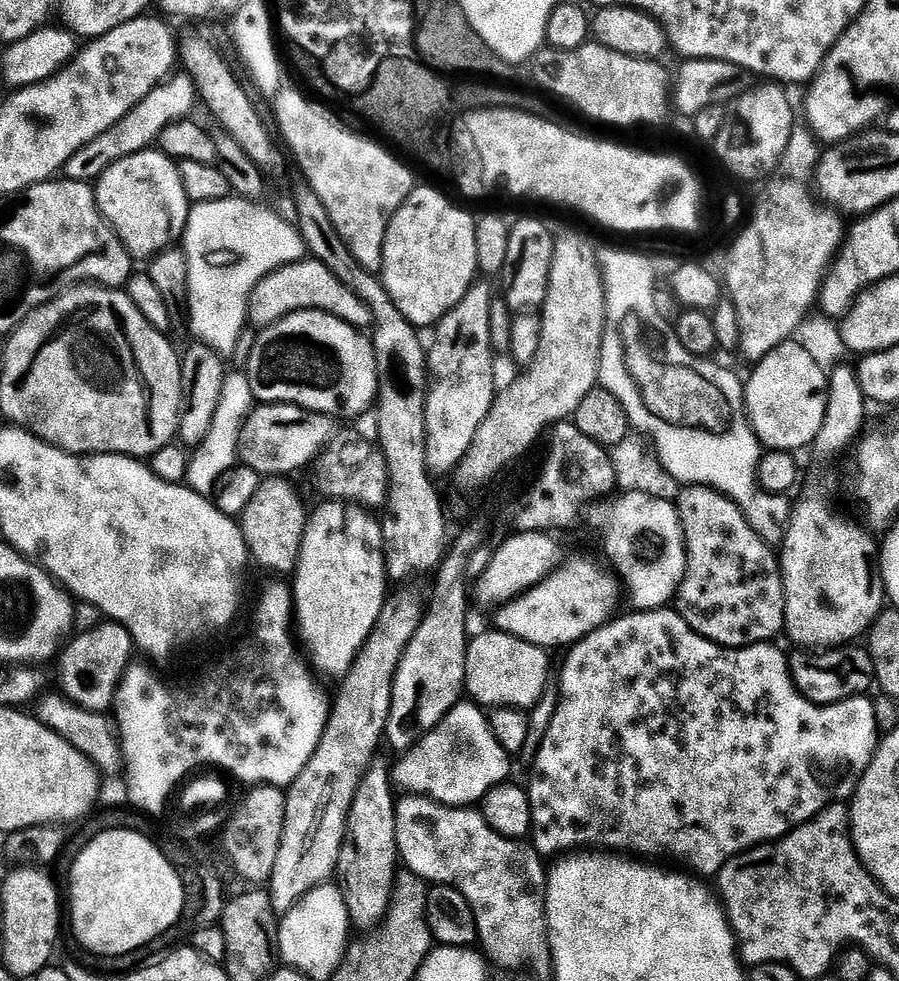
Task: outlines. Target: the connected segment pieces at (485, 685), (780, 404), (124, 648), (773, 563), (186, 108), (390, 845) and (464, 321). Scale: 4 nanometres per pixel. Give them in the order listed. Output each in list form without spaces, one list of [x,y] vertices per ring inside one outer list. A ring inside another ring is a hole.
[[[491,631],[478,637],[475,635],[469,641],[465,689],[469,697],[483,707],[524,710],[524,640],[508,632]]]
[[[776,347],[753,367],[752,376],[744,384],[745,411],[763,447],[798,452],[798,449],[815,443],[820,428],[784,428],[784,420],[788,420],[788,412],[792,412],[788,404],[796,404],[796,400],[800,400],[800,396],[796,396],[796,380],[788,380],[788,376],[804,376],[800,368],[812,368],[814,363],[816,360],[804,348],[800,352],[780,352]],[[768,400],[772,400],[772,408],[768,408]]]
[[[103,623],[97,628],[86,629],[81,636],[73,635],[63,645],[58,656],[58,661],[60,660],[60,685],[58,688],[79,708],[85,708],[91,712],[107,713],[116,703],[116,691],[124,676],[124,671],[129,664],[133,663],[134,641],[123,624]]]
[[[690,484],[679,489],[681,492],[674,497],[676,505],[676,513],[680,519],[682,534],[684,535],[685,556],[688,559],[685,566],[685,576],[680,582],[674,597],[675,611],[699,636],[704,636],[708,640],[712,640],[715,644],[721,644],[724,648],[747,648],[749,644],[767,644],[775,641],[776,635],[784,632],[784,578],[780,574],[780,561],[777,553],[774,551],[773,545],[764,541],[754,530],[754,526],[750,526],[748,519],[744,517],[742,511],[736,503],[725,496],[723,492],[717,492],[715,488],[708,487],[707,484]]]
[[[186,74],[173,75],[159,83],[152,92],[146,94],[136,106],[131,115],[123,117],[105,133],[98,134],[86,146],[82,146],[64,164],[62,172],[67,179],[95,182],[100,175],[114,162],[122,158],[130,158],[130,154],[147,152],[159,141],[162,130],[175,120],[188,118],[193,115],[192,107],[198,104],[196,83]]]
[[[373,774],[365,775],[364,779],[360,781],[358,790],[356,791],[356,797],[352,803],[352,808],[348,812],[348,830],[346,833],[346,839],[342,850],[338,854],[338,862],[336,863],[335,875],[338,877],[338,887],[341,892],[344,893],[344,901],[346,902],[346,910],[348,911],[348,918],[353,929],[361,928],[362,931],[368,932],[379,929],[384,923],[384,917],[387,916],[389,908],[392,906],[392,897],[394,895],[394,887],[392,883],[396,880],[396,864],[398,868],[398,853],[396,850],[396,802],[397,797],[392,796],[394,793],[394,785],[387,775],[384,776],[372,776]]]
[[[476,284],[473,286],[472,289],[471,288],[472,285],[467,289],[467,291],[464,292],[462,302],[458,302],[458,306],[454,306],[451,310],[449,310],[449,312],[447,312],[447,314],[445,314],[445,316],[440,319],[439,324],[435,325],[434,333],[436,332],[436,337],[433,338],[432,344],[430,340],[430,347],[427,349],[428,371],[430,373],[430,387],[428,389],[428,405],[426,406],[426,462],[428,463],[429,473],[432,474],[437,474],[436,472],[448,472],[448,474],[455,473],[456,467],[458,467],[459,464],[462,463],[464,455],[467,454],[468,450],[470,450],[471,443],[474,442],[474,438],[478,432],[478,428],[482,424],[483,420],[486,418],[493,402],[495,402],[495,398],[498,393],[498,385],[496,386],[496,368],[494,365],[492,365],[492,292],[484,284]]]

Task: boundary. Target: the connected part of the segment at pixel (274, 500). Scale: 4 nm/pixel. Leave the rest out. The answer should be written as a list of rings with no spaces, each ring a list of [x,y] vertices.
[[[288,478],[261,479],[260,488],[250,498],[244,515],[239,521],[240,531],[253,561],[264,568],[274,568],[278,572],[291,573],[300,559],[300,547],[304,541],[304,531],[308,525],[309,509],[304,509],[304,500],[296,493],[296,488]]]

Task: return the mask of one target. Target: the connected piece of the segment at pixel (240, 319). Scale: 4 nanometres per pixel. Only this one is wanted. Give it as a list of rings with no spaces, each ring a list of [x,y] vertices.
[[[227,198],[222,200],[206,201],[204,203],[193,203],[188,213],[188,224],[184,228],[184,234],[182,237],[182,250],[186,254],[188,259],[188,285],[190,288],[222,288],[222,296],[230,296],[226,298],[228,304],[232,304],[228,310],[222,310],[222,324],[220,324],[220,332],[204,332],[200,335],[199,339],[212,345],[216,352],[220,353],[221,356],[228,358],[230,354],[240,344],[240,335],[243,334],[244,328],[248,324],[248,299],[250,294],[254,290],[254,286],[258,286],[258,282],[262,282],[262,278],[266,278],[272,272],[277,272],[280,268],[286,267],[288,264],[297,264],[298,261],[305,259],[306,249],[304,240],[300,236],[300,231],[297,225],[293,223],[291,219],[283,220],[278,213],[272,208],[267,208],[263,202],[257,202],[255,199],[243,199],[243,198]]]

